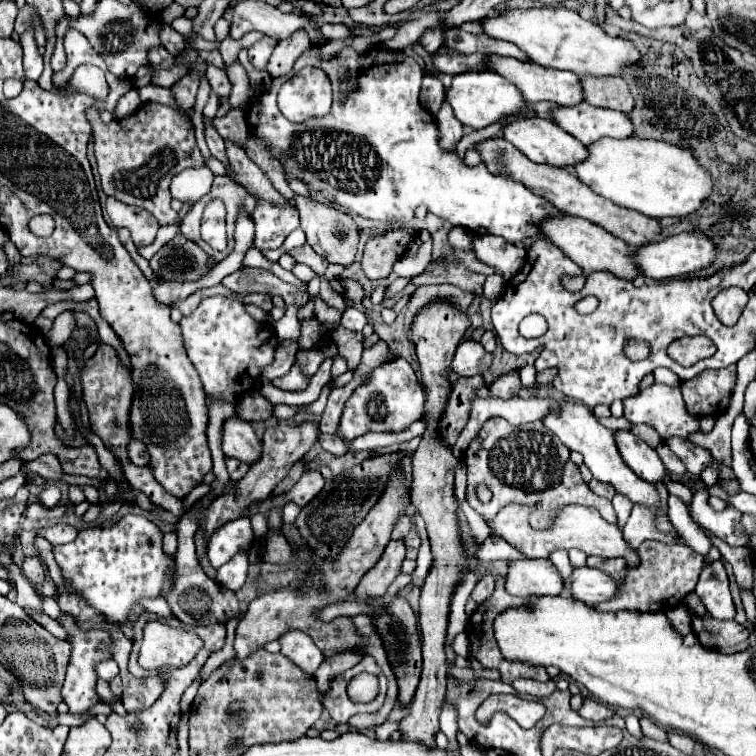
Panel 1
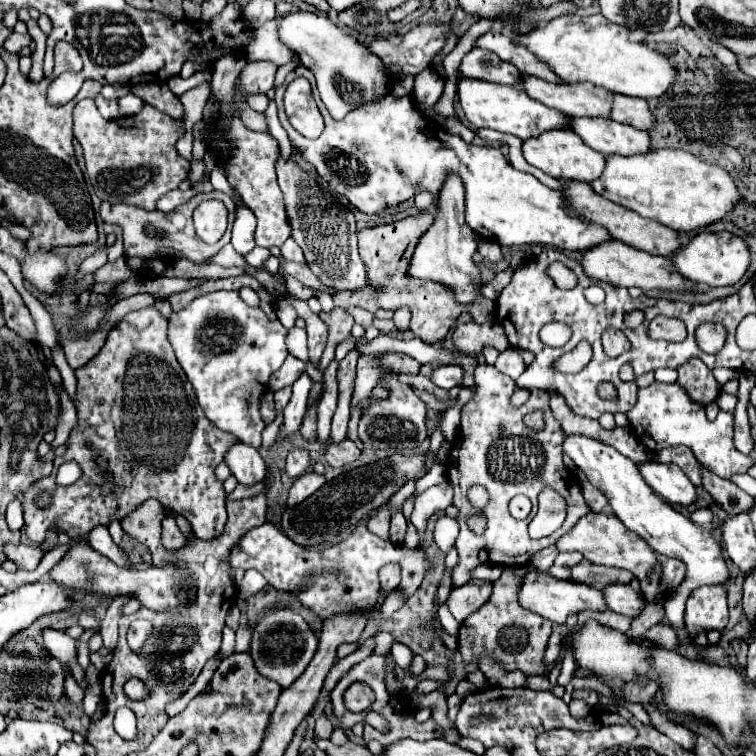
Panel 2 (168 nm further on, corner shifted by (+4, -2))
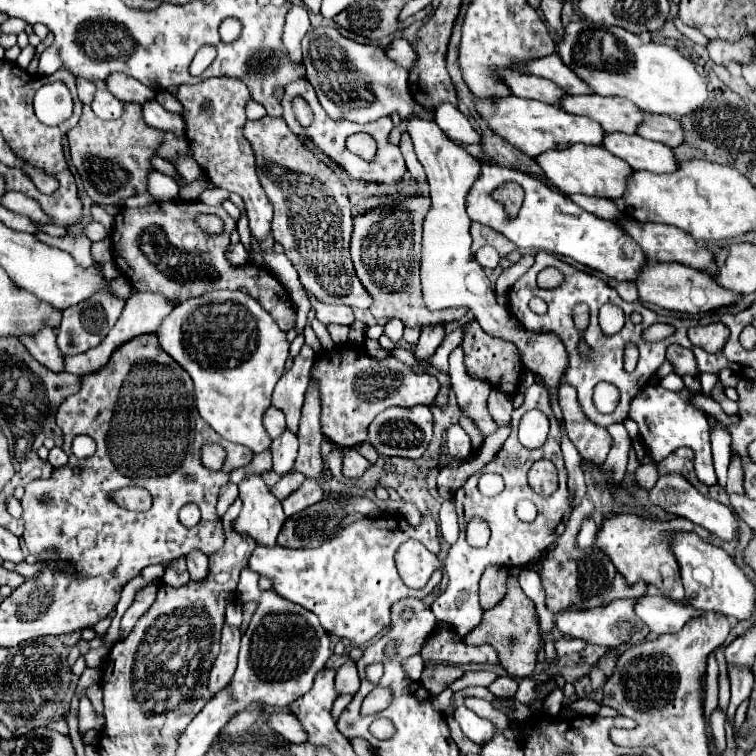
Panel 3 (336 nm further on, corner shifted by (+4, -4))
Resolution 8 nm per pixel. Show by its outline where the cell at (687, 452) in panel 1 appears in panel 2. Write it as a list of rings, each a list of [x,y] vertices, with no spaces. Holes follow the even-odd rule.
[[[701,465],[701,487],[729,513],[729,515],[737,515],[737,513],[745,513],[747,509],[751,509],[753,497],[747,495],[743,489],[739,489],[733,481],[729,479],[719,479],[715,473],[711,473],[705,465]]]

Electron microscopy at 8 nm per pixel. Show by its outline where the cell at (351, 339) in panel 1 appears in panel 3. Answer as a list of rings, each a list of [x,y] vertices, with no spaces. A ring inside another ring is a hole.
[[[305,479],[305,481],[303,481],[303,485],[283,501],[285,515],[287,515],[287,517],[291,517],[291,515],[295,515],[295,513],[303,511],[305,507],[311,507],[311,505],[319,503],[321,499],[323,499],[321,483],[317,483],[315,479]]]

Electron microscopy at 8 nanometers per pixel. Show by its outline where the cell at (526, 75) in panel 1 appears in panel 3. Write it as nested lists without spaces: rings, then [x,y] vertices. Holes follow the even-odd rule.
[[[567,95],[561,101],[561,109],[565,109],[567,113],[573,115],[585,115],[595,119],[597,123],[601,123],[601,127],[607,133],[627,133],[633,135],[637,133],[637,127],[643,123],[643,111],[639,107],[635,107],[631,101],[627,99],[619,99],[619,97],[601,97],[601,95]]]

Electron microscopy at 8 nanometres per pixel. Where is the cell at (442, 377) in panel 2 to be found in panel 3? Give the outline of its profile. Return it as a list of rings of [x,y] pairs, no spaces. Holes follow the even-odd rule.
[[[353,343],[337,345],[327,353],[323,351],[323,359],[315,359],[311,379],[317,381],[321,399],[321,431],[331,443],[339,447],[365,443],[371,419],[375,419],[375,415],[387,407],[431,405],[439,393],[439,381],[433,375],[419,375],[393,355],[387,355],[385,359],[373,359],[365,347]]]

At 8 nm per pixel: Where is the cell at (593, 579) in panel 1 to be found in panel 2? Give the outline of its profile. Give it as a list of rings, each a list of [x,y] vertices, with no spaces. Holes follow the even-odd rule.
[[[611,583],[611,585],[605,585],[601,589],[603,593],[603,599],[605,599],[605,605],[617,613],[623,613],[623,615],[631,615],[631,617],[637,617],[639,611],[643,609],[643,603],[641,603],[641,593],[637,589],[633,589],[631,585],[619,585],[619,583]]]

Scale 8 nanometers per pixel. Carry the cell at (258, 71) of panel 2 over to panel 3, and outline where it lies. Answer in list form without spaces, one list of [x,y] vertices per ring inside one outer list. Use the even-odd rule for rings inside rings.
[[[211,77],[197,85],[179,85],[175,97],[183,105],[185,139],[189,141],[189,155],[199,163],[209,181],[215,187],[227,189],[243,197],[247,207],[247,219],[255,239],[265,239],[271,233],[273,207],[257,179],[255,155],[251,153],[249,141],[243,137],[245,125],[245,103],[249,93],[243,81],[229,77]]]

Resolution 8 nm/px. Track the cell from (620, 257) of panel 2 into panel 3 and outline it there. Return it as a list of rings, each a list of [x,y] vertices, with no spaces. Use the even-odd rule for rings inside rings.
[[[649,263],[643,269],[643,275],[637,279],[637,289],[639,289],[641,301],[655,303],[655,305],[675,311],[675,313],[689,313],[689,315],[711,313],[711,311],[717,311],[723,307],[733,307],[741,301],[739,293],[719,287],[715,283],[715,279],[711,279],[707,273],[685,267],[681,263]]]

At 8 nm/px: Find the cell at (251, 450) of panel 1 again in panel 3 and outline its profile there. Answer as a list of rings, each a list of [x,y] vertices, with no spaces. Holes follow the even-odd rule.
[[[249,475],[239,483],[239,499],[243,501],[243,509],[233,523],[233,529],[251,537],[257,545],[275,547],[277,535],[285,523],[281,501],[271,495],[259,475]]]

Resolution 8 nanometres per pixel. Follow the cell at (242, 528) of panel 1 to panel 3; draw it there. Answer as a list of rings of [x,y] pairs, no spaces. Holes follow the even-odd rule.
[[[383,515],[373,519],[365,517],[347,527],[341,527],[335,537],[327,539],[317,549],[257,545],[249,559],[249,569],[257,571],[259,575],[271,577],[273,589],[281,597],[313,611],[325,631],[361,647],[389,625],[389,609],[397,599],[403,599],[407,595],[425,599],[441,581],[441,569],[437,569],[427,587],[419,591],[409,589],[401,579],[397,579],[393,555],[407,539],[421,541],[431,553],[441,553],[439,525],[431,515],[423,515],[417,527],[409,525],[401,515]]]

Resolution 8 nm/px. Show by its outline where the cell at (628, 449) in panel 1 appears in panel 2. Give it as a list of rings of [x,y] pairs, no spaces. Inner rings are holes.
[[[643,461],[637,465],[645,483],[665,501],[689,505],[697,499],[695,487],[689,477],[677,465],[663,465],[655,461]]]

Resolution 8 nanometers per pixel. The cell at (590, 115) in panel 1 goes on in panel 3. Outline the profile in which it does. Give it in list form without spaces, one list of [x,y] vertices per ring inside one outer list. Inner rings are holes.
[[[607,133],[603,145],[613,155],[625,159],[635,171],[671,173],[679,167],[679,161],[667,145],[643,139],[641,135]]]

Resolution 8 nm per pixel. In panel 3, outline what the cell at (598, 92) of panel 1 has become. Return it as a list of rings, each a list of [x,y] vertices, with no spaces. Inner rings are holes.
[[[647,115],[643,127],[637,131],[641,137],[665,143],[667,147],[679,147],[683,143],[683,127],[677,119],[667,115]]]

